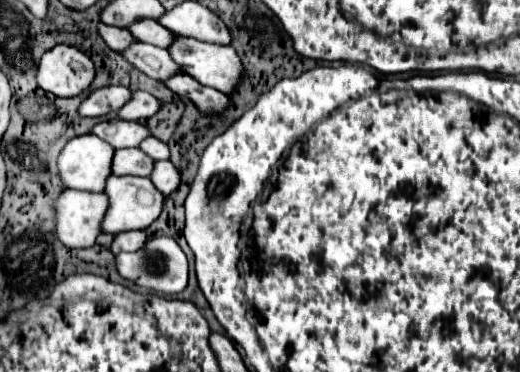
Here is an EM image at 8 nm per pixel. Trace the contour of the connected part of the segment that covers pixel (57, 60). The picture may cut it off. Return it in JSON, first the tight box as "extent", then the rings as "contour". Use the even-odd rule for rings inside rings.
{"extent":[37,44,95,98],"contour":[[[59,44],[43,54],[37,70],[37,82],[45,92],[73,98],[85,92],[95,80],[95,64],[81,50]]]}

